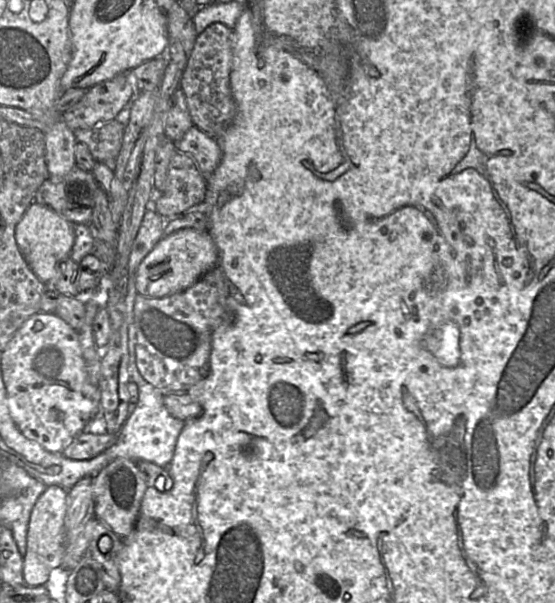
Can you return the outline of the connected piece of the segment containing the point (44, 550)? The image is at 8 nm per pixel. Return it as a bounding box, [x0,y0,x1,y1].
[23,485,68,586]

